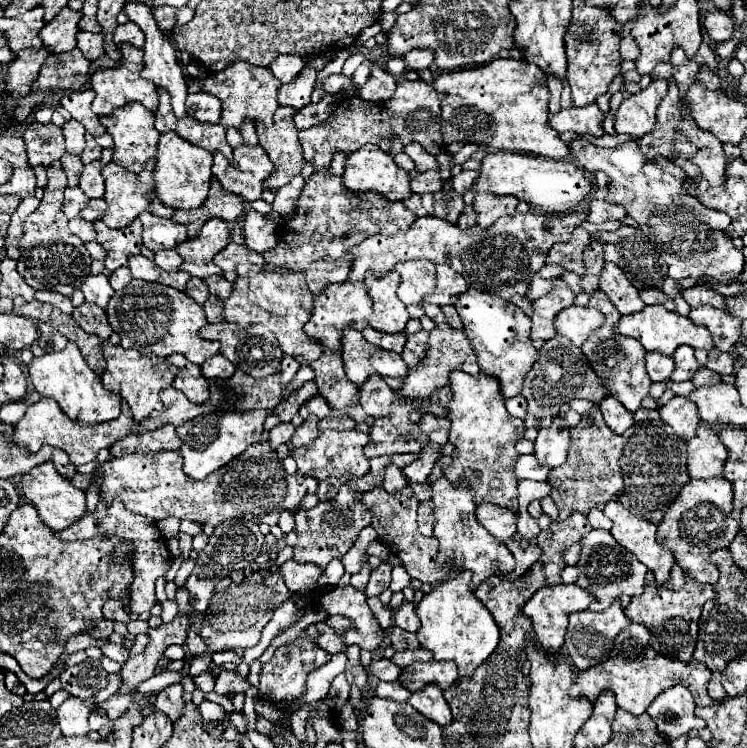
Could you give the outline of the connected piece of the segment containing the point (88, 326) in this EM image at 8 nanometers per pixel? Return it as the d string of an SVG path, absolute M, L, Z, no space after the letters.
M82 303L80 307L74 307L72 311L72 317L76 319L76 323L86 331L86 333L94 333L98 335L100 339L106 339L114 345L120 343L120 337L116 333L112 333L112 327L108 325L108 317L106 317L106 311L100 309L98 305L92 305L92 303Z

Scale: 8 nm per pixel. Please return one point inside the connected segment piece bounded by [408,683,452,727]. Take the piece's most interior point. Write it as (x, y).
(430, 702)

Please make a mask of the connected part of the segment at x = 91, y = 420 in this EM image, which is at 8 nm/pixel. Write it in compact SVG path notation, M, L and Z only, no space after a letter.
M68 343L62 351L34 357L32 363L28 365L28 375L34 389L42 397L58 401L62 411L68 413L68 417L80 425L98 425L104 421L112 421L120 415L122 397L102 387L100 377L88 367L80 349L74 343Z

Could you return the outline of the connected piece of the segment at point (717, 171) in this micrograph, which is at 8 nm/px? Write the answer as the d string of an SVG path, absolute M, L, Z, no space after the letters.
M660 63L652 71L652 79L666 79L666 81L672 81L672 83L670 83L668 95L664 97L664 101L658 107L656 129L652 129L652 133L646 133L644 137L640 137L638 145L640 145L642 153L650 161L654 161L656 157L664 157L664 159L682 157L682 159L690 159L694 165L698 165L700 175L704 179L708 179L708 183L712 183L712 187L718 187L720 183L724 183L724 169L726 169L726 157L724 157L724 151L722 151L722 143L716 141L716 137L712 137L712 133L702 131L688 117L688 105L680 99L678 87L676 87L674 77L672 77L672 71L674 71L674 67L670 63Z

